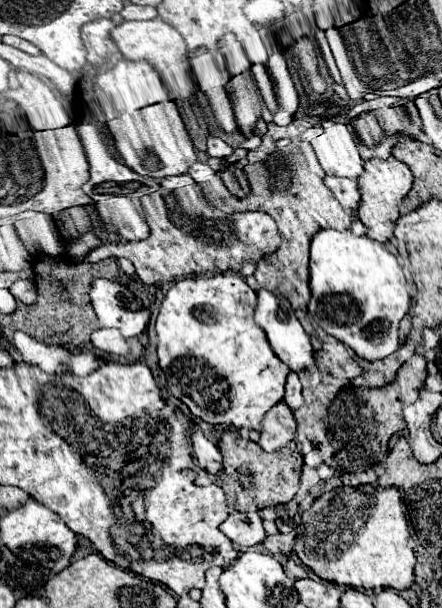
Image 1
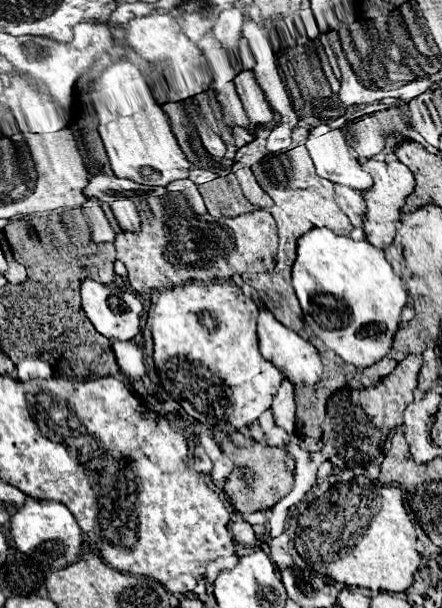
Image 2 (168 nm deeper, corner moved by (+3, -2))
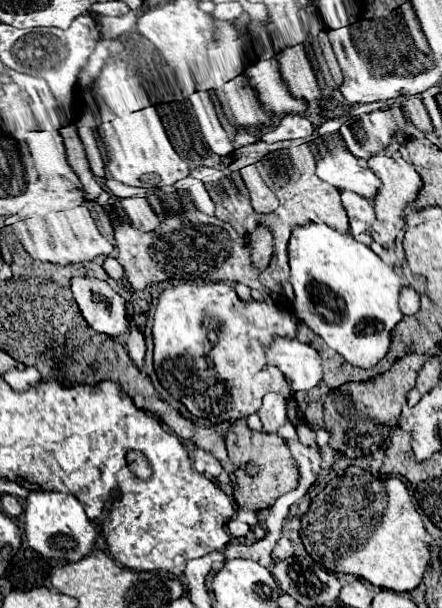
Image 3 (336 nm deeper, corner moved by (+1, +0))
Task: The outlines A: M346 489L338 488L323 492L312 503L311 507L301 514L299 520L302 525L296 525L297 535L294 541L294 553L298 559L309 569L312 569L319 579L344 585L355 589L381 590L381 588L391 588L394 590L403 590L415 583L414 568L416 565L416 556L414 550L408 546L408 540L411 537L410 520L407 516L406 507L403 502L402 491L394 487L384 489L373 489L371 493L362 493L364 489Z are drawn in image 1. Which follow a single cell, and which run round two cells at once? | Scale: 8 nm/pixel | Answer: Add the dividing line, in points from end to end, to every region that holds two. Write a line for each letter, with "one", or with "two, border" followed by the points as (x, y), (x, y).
A: one

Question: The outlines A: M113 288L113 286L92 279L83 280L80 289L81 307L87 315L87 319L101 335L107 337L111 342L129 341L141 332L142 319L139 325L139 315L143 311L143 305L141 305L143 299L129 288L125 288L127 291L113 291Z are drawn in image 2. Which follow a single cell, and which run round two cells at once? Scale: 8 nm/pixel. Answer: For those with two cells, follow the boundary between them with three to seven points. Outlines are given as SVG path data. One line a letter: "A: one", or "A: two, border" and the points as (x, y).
A: one

